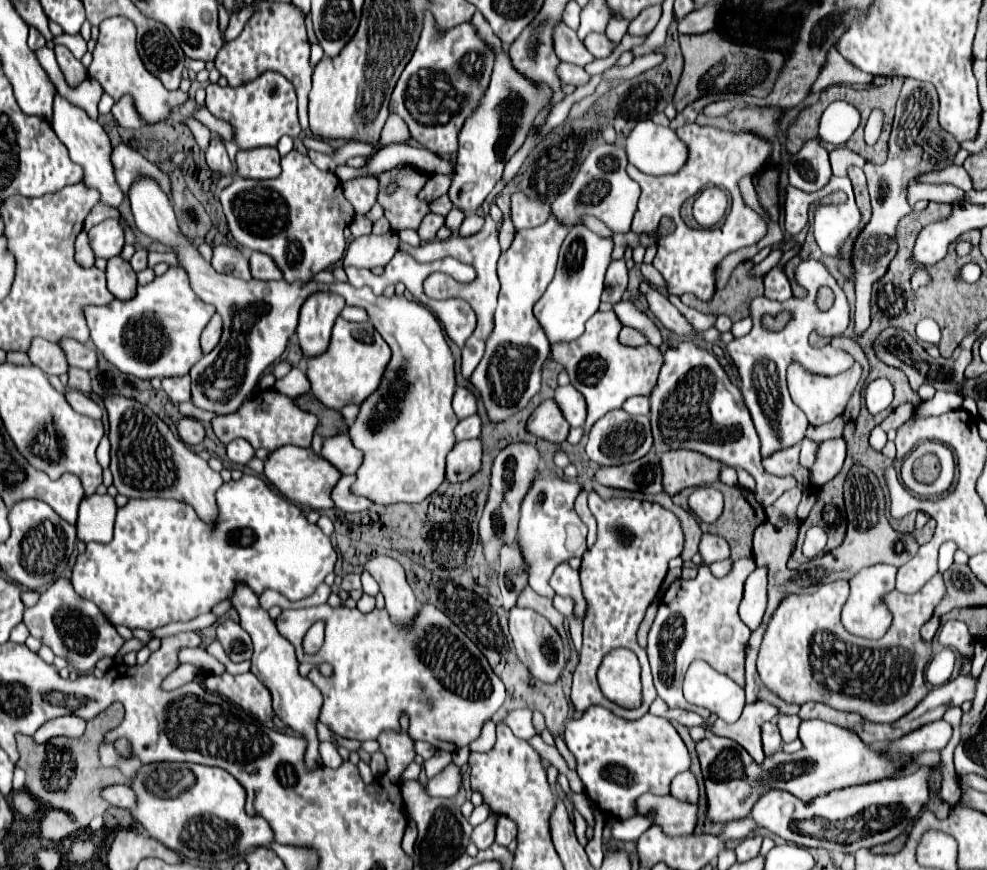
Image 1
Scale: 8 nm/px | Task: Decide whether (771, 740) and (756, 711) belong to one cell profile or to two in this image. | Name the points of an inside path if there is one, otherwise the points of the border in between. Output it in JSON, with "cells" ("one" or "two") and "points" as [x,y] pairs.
{"cells":"two","points":[[766,759],[762,745],[762,725],[766,721],[774,721]]}

